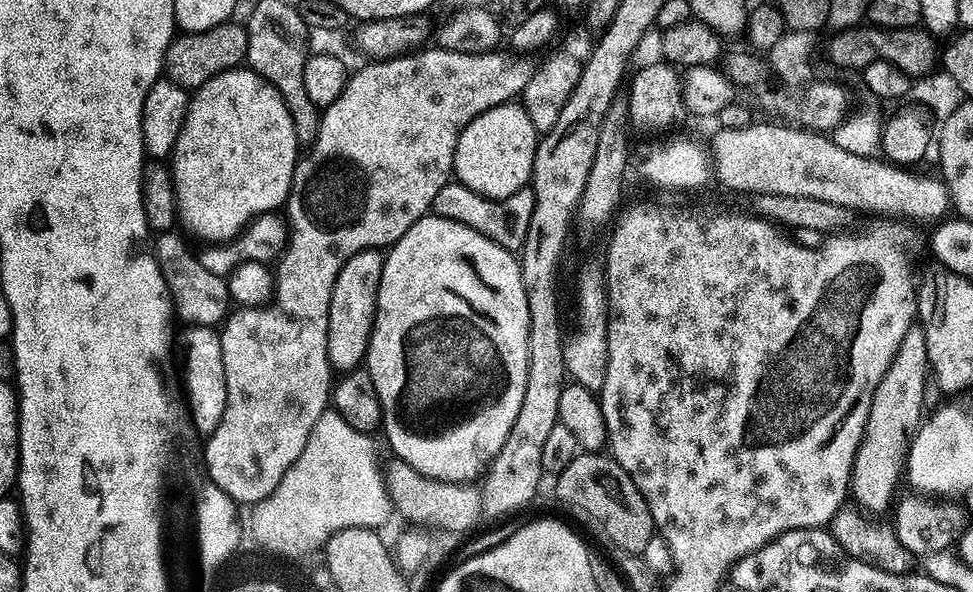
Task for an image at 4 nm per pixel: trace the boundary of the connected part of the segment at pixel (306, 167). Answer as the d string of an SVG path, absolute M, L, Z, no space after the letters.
M428 46L423 50L413 50L403 56L395 56L393 60L378 60L375 62L368 62L365 68L360 68L349 75L346 86L342 90L342 94L338 94L338 98L334 98L334 102L330 102L327 108L323 109L320 118L320 129L316 132L316 138L311 146L307 149L308 157L301 159L297 163L294 174L292 175L292 189L288 192L286 201L286 219L290 225L290 241L287 251L280 257L278 261L278 275L276 278L276 295L274 297L274 306L265 306L263 308L240 308L233 311L231 315L225 319L222 327L219 329L220 345L222 346L222 358L224 363L224 373L226 374L226 410L222 414L222 422L218 422L218 430L214 430L207 437L208 445L205 443L202 448L202 459L204 464L211 466L212 475L219 480L224 488L231 489L232 493L239 496L240 499L256 499L256 497L264 496L272 488L273 484L282 482L282 478L286 474L286 470L290 470L290 466L294 466L294 462L298 458L298 454L302 454L302 450L306 450L306 442L310 438L310 430L314 430L314 422L318 422L318 418L322 418L322 414L329 407L330 397L334 392L334 369L332 363L328 361L328 311L330 310L330 294L334 290L334 282L338 278L338 274L342 270L342 266L346 266L346 262L350 262L350 258L354 258L354 254L358 254L362 250L370 250L371 248L379 248L387 250L392 245L398 242L398 238L402 238L402 234L406 234L406 230L410 230L410 226L414 226L414 222L418 222L422 217L429 215L432 212L432 203L434 197L438 195L438 190L442 190L442 186L446 186L453 179L454 176L454 150L458 146L460 132L474 119L478 118L478 114L482 114L486 110L490 110L499 104L507 104L515 101L526 90L526 82L530 82L530 78L534 78L534 70L536 69L537 61L528 54L511 54L507 56L504 50L497 50L494 52L483 52L482 54L470 54L469 52L455 52L454 50L446 50L439 46Z

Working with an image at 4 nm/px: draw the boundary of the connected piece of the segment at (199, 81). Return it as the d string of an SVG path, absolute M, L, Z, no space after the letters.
M236 23L214 26L214 30L177 35L164 55L163 75L173 80L179 88L195 90L210 82L210 78L241 67L248 55L248 30L243 23Z

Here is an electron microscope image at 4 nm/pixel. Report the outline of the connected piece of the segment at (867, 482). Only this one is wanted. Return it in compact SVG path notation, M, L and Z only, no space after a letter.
M913 324L899 343L890 366L874 392L870 414L864 425L864 436L856 452L855 465L852 467L850 490L853 499L856 498L862 504L860 506L867 511L884 509L890 502L899 474L901 477L907 447L924 416L922 410L926 378L929 379L930 376L928 362L925 332L921 325Z

